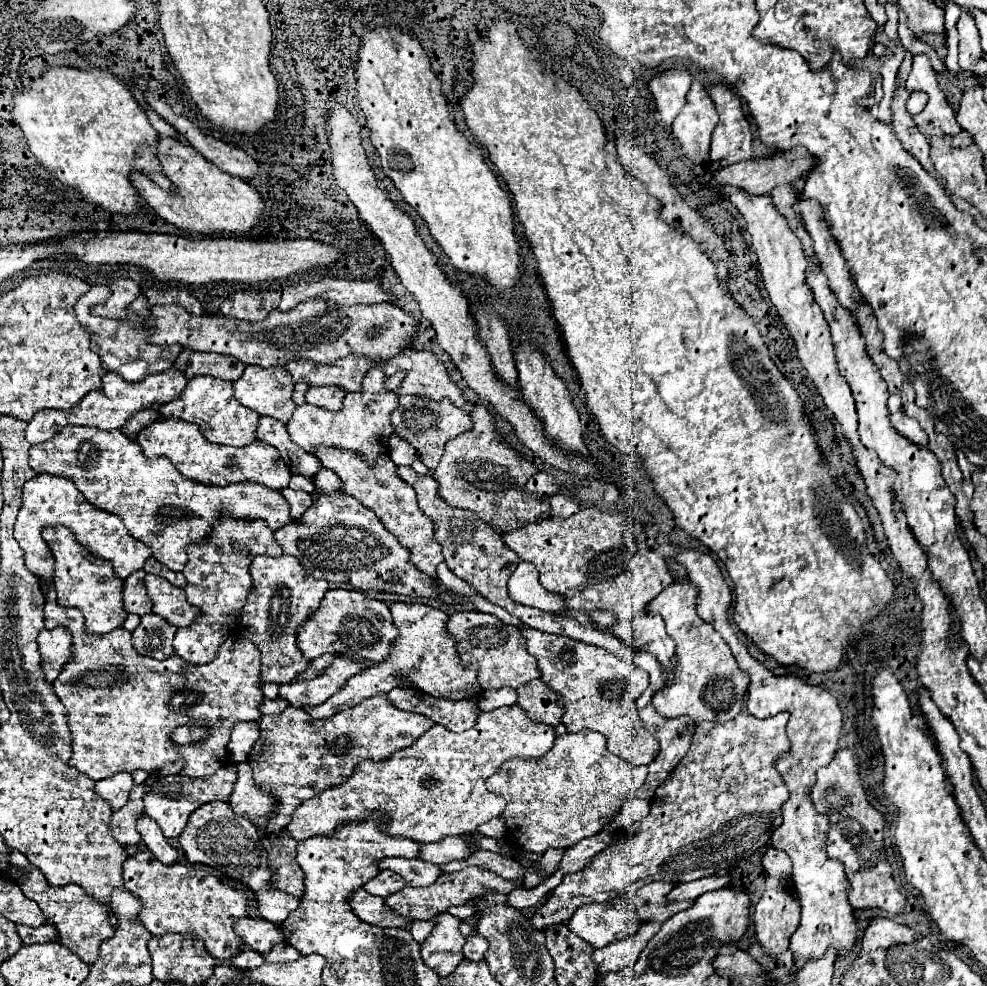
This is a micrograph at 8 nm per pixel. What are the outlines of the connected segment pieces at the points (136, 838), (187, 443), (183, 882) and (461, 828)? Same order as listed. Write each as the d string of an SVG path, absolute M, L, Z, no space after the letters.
M144 784L140 786L134 786L130 790L130 798L126 802L126 806L122 806L118 812L112 814L110 818L110 828L112 828L112 836L122 844L122 848L126 846L138 846L140 844L140 834L138 830L134 828L136 826L136 820L138 816L142 814L142 796L144 796L146 788Z
M172 416L152 422L148 428L144 428L136 436L136 442L140 444L144 456L148 456L148 458L166 456L176 466L176 470L180 470L186 478L200 482L200 484L228 486L234 482L258 482L266 488L282 490L290 482L290 470L274 446L268 446L264 442L254 442L244 448L212 444L212 442L204 440L204 436L196 428L196 424L176 420Z
M136 852L124 862L124 888L134 892L142 902L142 924L150 934L194 934L204 942L208 954L218 962L228 962L244 948L234 932L236 920L248 916L248 896L244 890L232 888L208 870L194 864L162 864L152 852Z
M516 704L496 708L492 712L480 712L476 724L470 730L460 732L460 734L450 732L442 724L434 724L428 732L424 732L424 736L420 736L420 740L416 740L416 744L412 744L400 752L394 752L388 760L378 760L378 762L364 760L364 764L360 764L360 768L356 768L356 772L352 772L352 776L348 780L344 780L344 784L340 784L336 788L328 788L320 796L308 798L306 804L300 804L300 808L296 808L292 812L292 820L286 828L286 832L296 842L306 840L310 836L332 834L338 824L344 824L350 820L360 820L370 810L380 810L390 816L390 826L388 826L390 834L398 834L398 836L416 840L420 844L430 844L430 842L442 840L448 834L476 832L476 828L480 824L500 816L506 808L504 798L500 794L490 792L484 786L486 778L492 776L504 760L510 760L516 756L520 756L520 758L544 756L552 748L554 738L556 738L556 734L554 734L552 726L536 724L536 722L528 720L524 710L518 708Z

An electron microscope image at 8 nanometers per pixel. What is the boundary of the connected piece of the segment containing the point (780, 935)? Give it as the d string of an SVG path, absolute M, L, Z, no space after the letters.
M784 888L766 890L756 904L752 922L756 940L768 956L776 958L786 952L790 936L800 922L800 902L796 894L790 894Z

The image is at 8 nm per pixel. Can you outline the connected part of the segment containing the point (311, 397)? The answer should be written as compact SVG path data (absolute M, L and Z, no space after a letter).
M314 386L314 388L308 388L306 402L314 404L314 406L320 406L320 408L326 408L330 412L338 412L342 408L344 396L346 396L346 392L340 390L340 388L334 388L334 386Z

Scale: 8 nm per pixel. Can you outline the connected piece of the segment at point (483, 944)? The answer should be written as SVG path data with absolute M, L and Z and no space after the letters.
M476 932L476 934L472 934L472 936L466 938L466 944L464 944L464 950L462 952L464 952L464 956L468 960L478 962L478 960L484 960L486 950L488 950L488 942Z

